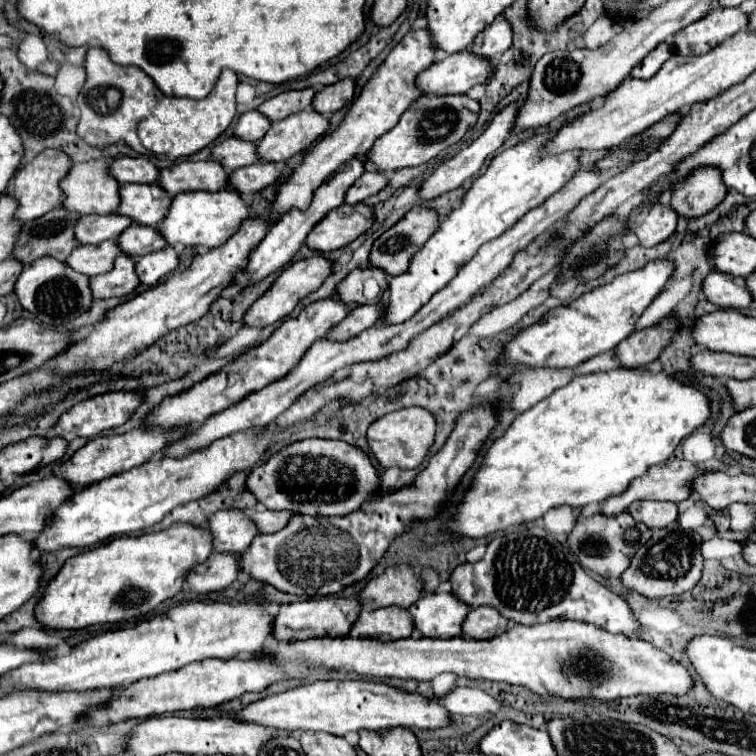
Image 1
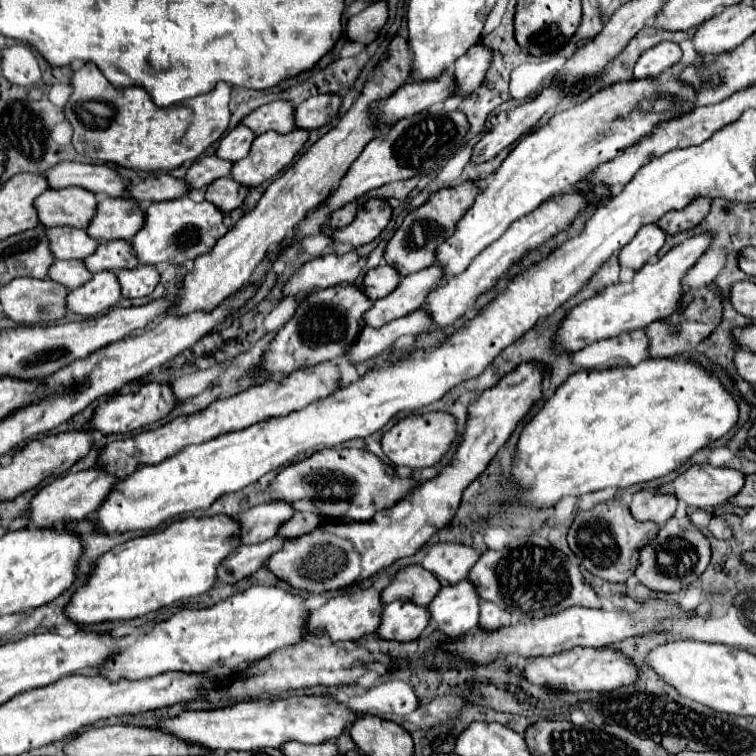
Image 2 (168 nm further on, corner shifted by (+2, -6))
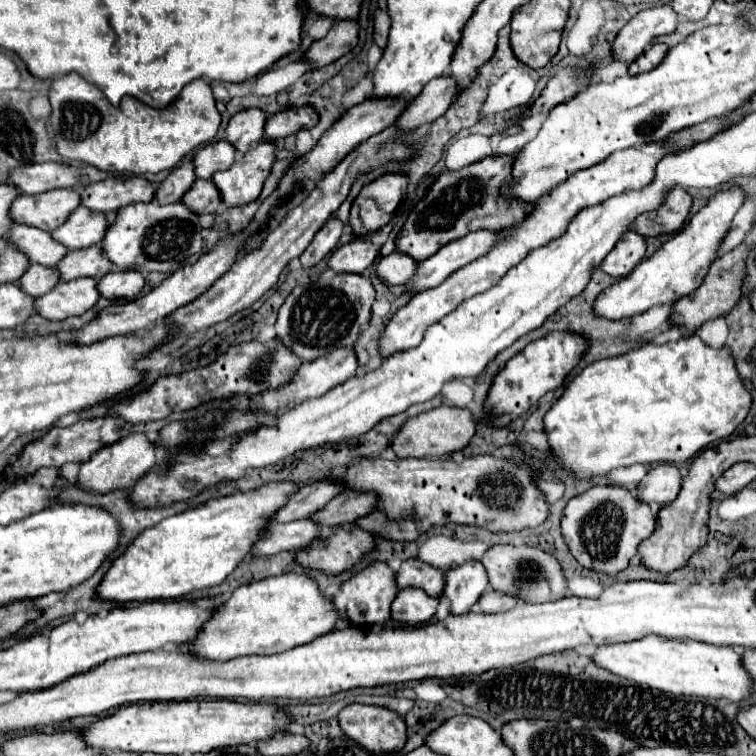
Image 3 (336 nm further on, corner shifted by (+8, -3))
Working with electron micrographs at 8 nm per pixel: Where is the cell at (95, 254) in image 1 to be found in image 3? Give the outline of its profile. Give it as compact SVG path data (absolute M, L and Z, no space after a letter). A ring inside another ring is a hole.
M31 263L27 273L23 273L23 277L17 281L17 285L19 289L25 289L27 295L41 297L49 293L57 285L57 281L59 281L59 271L55 267L43 267Z

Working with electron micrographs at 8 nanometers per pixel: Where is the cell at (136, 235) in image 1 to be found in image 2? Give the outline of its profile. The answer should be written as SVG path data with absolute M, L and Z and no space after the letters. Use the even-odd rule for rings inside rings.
M107 240L97 246L97 250L85 258L85 266L97 274L103 270L123 270L123 268L137 268L137 256L129 248L127 240Z

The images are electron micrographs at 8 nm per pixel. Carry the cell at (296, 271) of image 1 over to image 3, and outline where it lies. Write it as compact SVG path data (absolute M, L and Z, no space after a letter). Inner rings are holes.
M355 237L351 243L333 251L329 269L345 273L363 273L381 257L381 247L365 237Z

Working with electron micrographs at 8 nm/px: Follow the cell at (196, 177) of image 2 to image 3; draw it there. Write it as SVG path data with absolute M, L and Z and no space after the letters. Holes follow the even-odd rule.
M185 161L183 165L175 167L169 177L157 187L153 201L159 205L169 205L169 203L177 203L183 193L193 185L195 181L195 171L193 171L193 163Z

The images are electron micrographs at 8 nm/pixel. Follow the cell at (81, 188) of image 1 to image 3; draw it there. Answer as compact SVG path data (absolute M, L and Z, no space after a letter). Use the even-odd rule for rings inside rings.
M53 189L39 195L19 195L11 203L11 221L53 231L77 207L79 193L75 189Z

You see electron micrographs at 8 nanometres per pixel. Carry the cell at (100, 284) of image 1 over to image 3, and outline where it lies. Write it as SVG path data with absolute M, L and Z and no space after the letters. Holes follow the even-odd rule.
M83 277L83 279L73 279L69 283L59 283L55 285L53 291L49 291L43 297L35 299L35 313L45 317L45 319L67 319L73 315L83 315L87 309L91 309L99 299L99 291L97 291L97 281L91 277Z

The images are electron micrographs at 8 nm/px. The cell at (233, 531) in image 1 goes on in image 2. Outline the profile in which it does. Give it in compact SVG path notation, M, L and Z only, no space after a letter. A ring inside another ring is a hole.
M273 500L261 506L255 506L239 516L233 516L233 520L239 524L239 544L261 544L277 534L277 528L281 522L289 520L293 516L293 508L287 502Z

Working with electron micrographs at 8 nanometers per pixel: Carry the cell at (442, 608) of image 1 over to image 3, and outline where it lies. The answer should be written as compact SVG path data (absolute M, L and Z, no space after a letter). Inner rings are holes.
M467 561L445 573L443 595L451 599L453 615L467 613L475 601L489 589L487 571L481 561Z

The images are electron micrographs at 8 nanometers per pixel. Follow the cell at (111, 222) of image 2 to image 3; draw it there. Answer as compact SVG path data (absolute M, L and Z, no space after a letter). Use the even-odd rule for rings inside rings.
M77 207L71 217L59 229L51 231L51 239L59 241L67 249L85 249L99 245L107 229L107 217L103 213L91 213L85 207Z

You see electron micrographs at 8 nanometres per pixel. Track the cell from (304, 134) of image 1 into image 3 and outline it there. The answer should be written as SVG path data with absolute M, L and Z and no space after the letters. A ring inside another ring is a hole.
M261 141L255 145L255 149L247 151L239 163L213 175L213 183L219 187L225 207L241 207L259 197L275 161L273 149L275 143Z

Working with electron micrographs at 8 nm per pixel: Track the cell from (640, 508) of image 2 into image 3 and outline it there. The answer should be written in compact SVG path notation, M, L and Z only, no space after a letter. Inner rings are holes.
M655 465L641 479L637 487L637 497L645 503L667 505L671 503L681 489L681 473L675 465Z

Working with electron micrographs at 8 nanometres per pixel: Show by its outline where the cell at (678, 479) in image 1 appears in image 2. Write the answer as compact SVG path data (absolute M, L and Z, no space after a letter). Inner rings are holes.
M693 464L673 482L653 488L663 496L677 496L679 502L695 508L715 508L725 504L743 486L743 472L733 468L715 468Z

